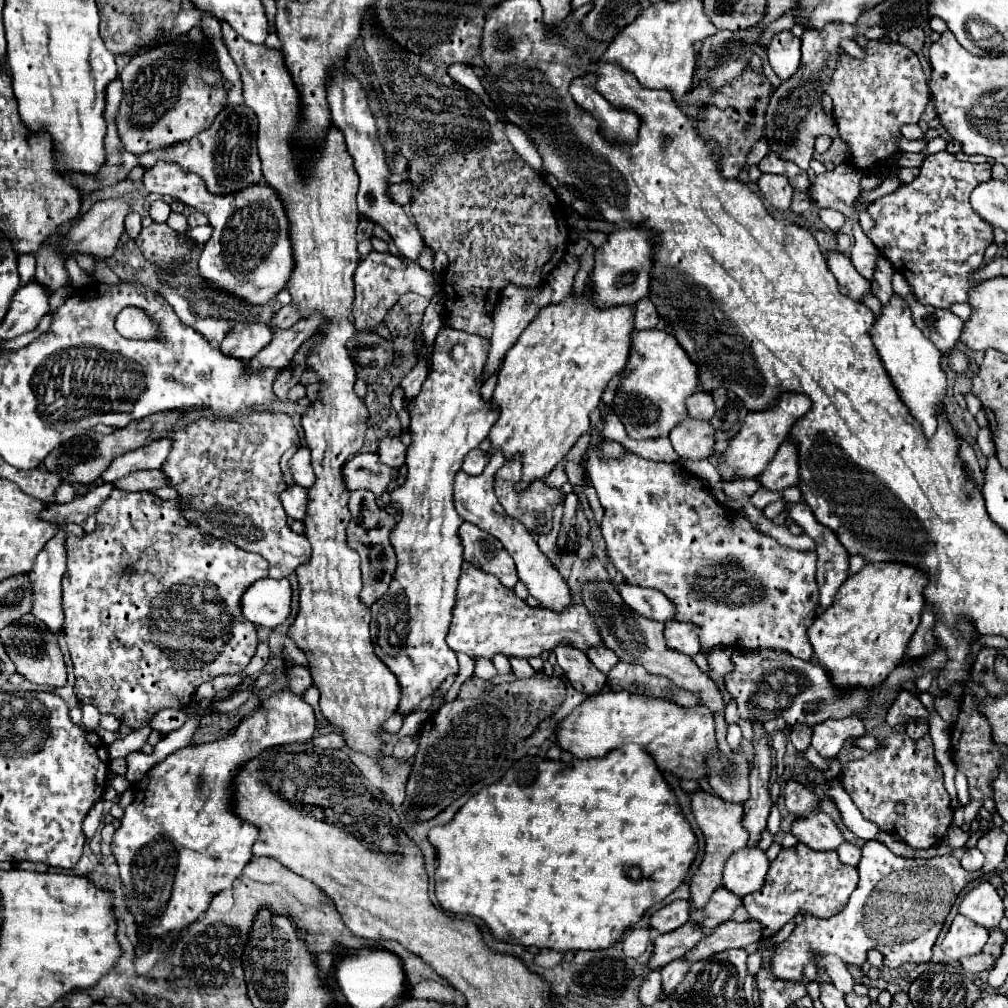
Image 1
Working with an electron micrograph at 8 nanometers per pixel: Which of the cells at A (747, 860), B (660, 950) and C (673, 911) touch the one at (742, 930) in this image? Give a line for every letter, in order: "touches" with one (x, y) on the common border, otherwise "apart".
A: apart
B: touches (696, 944)
C: apart

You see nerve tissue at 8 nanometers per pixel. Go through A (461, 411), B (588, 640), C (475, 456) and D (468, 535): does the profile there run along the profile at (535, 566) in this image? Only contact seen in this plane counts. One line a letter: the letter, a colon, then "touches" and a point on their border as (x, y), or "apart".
A: touches (452, 497)
B: touches (555, 611)
C: touches (481, 471)
D: touches (500, 541)

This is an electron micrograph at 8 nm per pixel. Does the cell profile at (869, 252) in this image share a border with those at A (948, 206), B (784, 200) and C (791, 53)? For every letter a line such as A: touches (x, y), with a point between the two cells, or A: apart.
A: touches (874, 244)
B: apart
C: apart

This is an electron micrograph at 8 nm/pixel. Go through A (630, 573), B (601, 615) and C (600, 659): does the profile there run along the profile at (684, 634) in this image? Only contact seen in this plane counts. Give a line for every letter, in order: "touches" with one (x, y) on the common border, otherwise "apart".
A: touches (693, 624)
B: touches (674, 648)
C: apart

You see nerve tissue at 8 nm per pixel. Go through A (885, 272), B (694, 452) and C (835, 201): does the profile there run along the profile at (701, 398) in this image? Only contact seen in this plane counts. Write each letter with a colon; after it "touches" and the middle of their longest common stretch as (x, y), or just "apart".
A: apart
B: touches (698, 420)
C: apart

